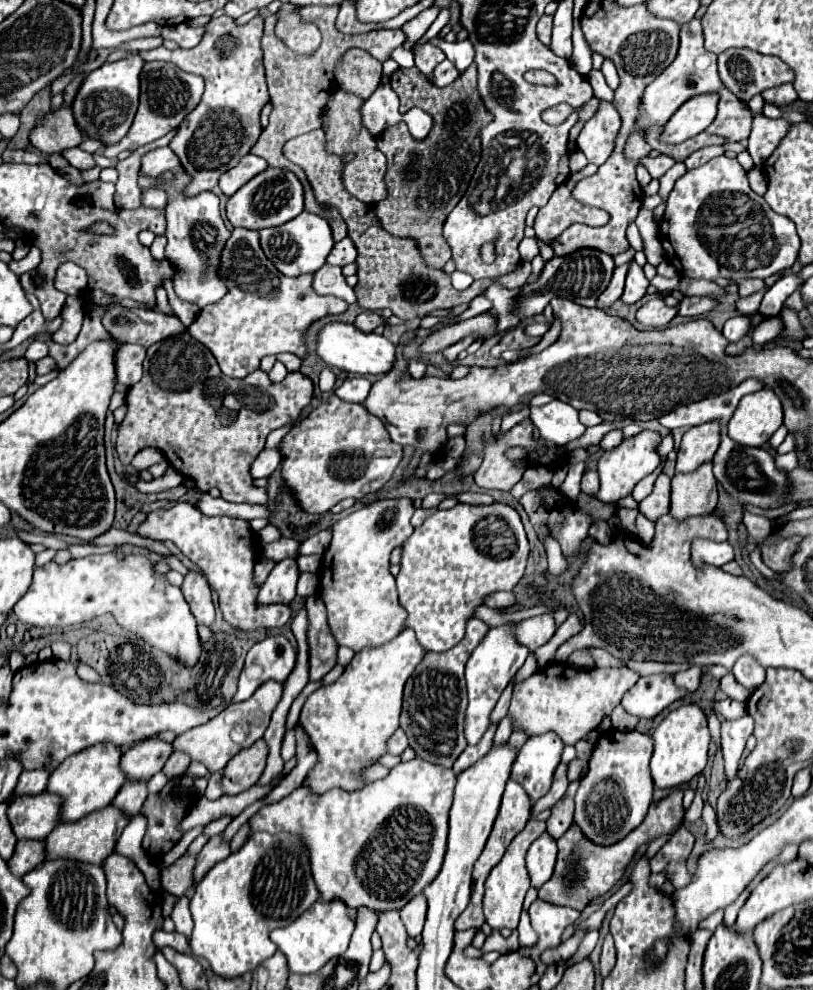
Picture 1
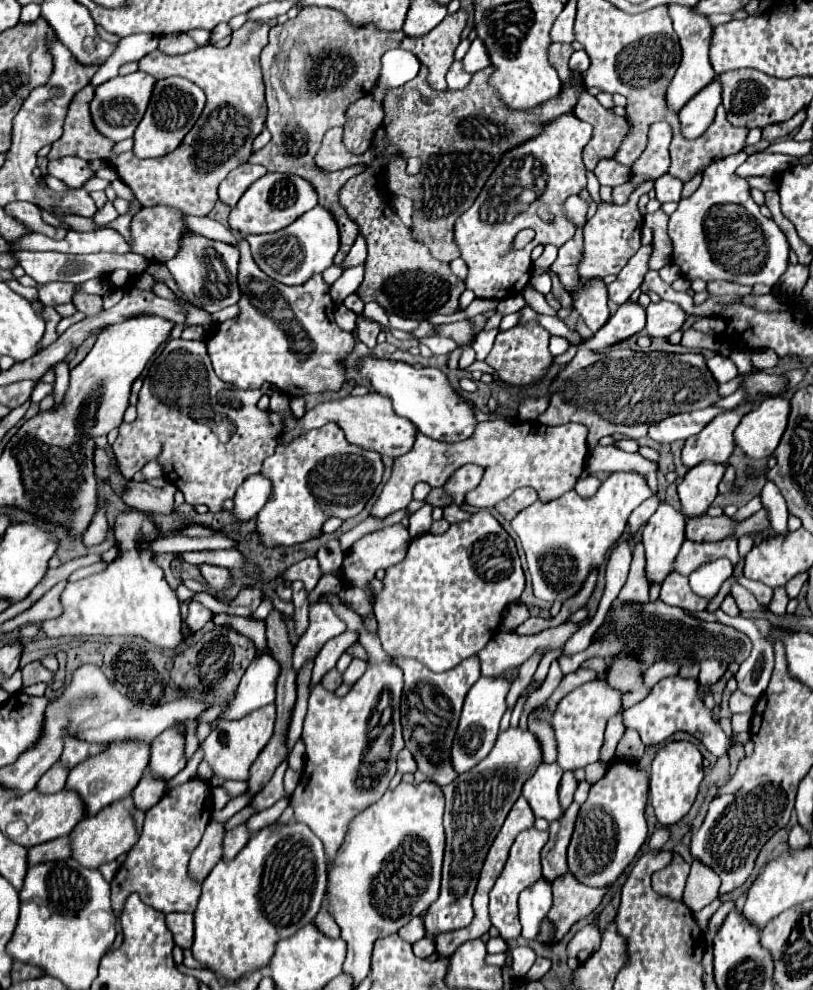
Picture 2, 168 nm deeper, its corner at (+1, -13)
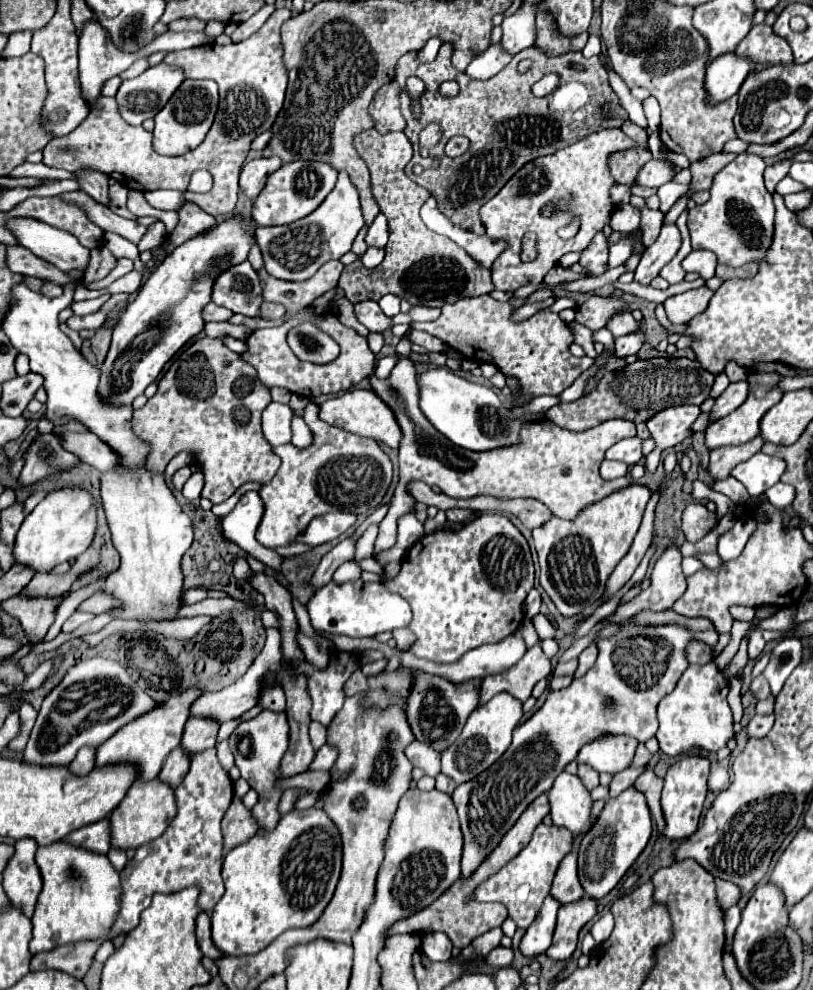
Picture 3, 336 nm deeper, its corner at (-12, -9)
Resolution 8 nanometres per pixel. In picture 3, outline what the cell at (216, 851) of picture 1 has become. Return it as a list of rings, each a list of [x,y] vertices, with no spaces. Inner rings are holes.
[[[260,711],[254,719],[242,721],[232,735],[228,737],[230,743],[230,751],[236,759],[236,767],[240,769],[242,777],[250,783],[252,789],[258,791],[260,801],[258,805],[252,809],[252,815],[256,817],[258,829],[262,831],[272,831],[280,819],[276,805],[280,799],[280,791],[274,789],[274,781],[278,779],[278,765],[280,759],[284,755],[284,751],[288,749],[288,721],[286,721],[286,713],[278,713],[278,711]]]

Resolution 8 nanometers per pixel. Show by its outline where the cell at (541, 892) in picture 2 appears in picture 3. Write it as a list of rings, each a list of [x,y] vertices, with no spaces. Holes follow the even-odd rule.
[[[548,895],[538,911],[538,917],[528,927],[528,931],[520,943],[520,949],[526,957],[534,957],[538,953],[544,953],[550,947],[552,933],[556,927],[558,909],[560,909],[560,903],[552,895]]]

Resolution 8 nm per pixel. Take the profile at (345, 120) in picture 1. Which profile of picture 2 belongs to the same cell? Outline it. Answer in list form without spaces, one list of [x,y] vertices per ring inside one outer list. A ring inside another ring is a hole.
[[[365,95],[355,101],[347,111],[347,125],[343,141],[349,151],[365,153],[371,147],[373,133],[383,123],[383,107],[373,99],[373,95]]]

